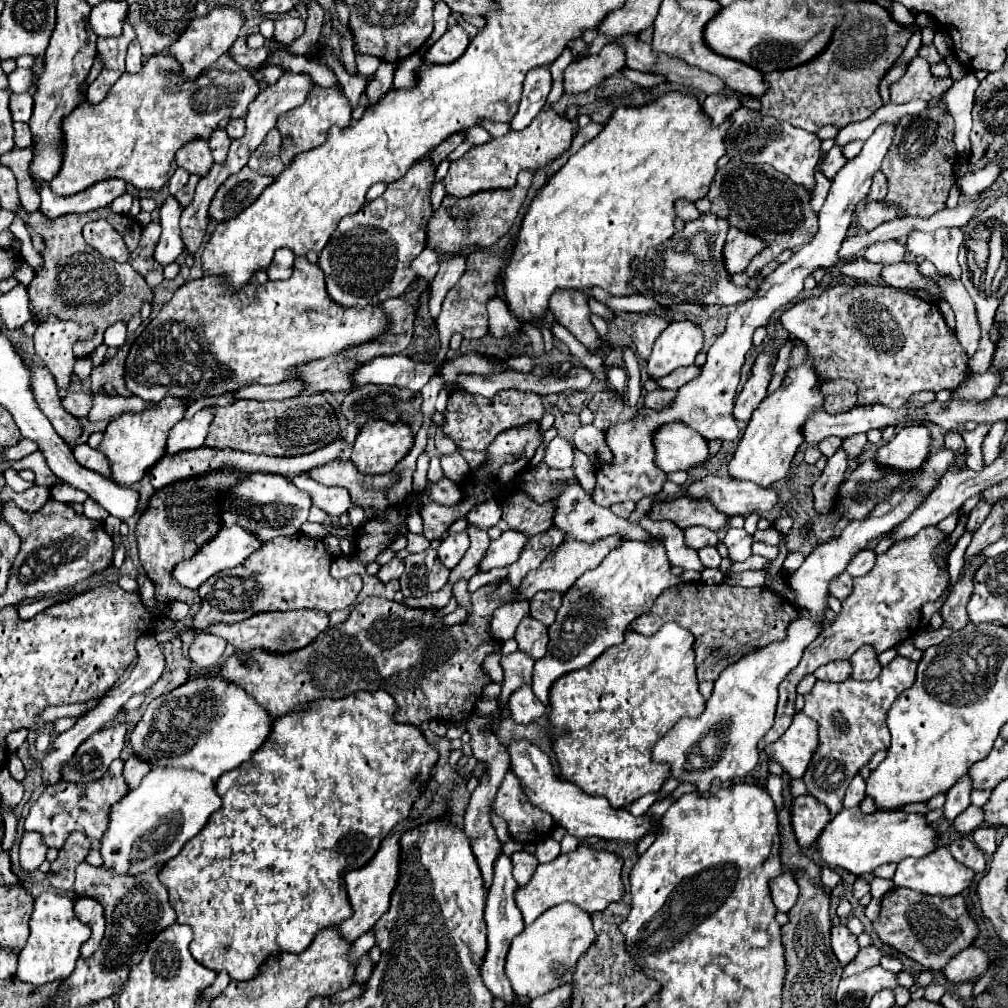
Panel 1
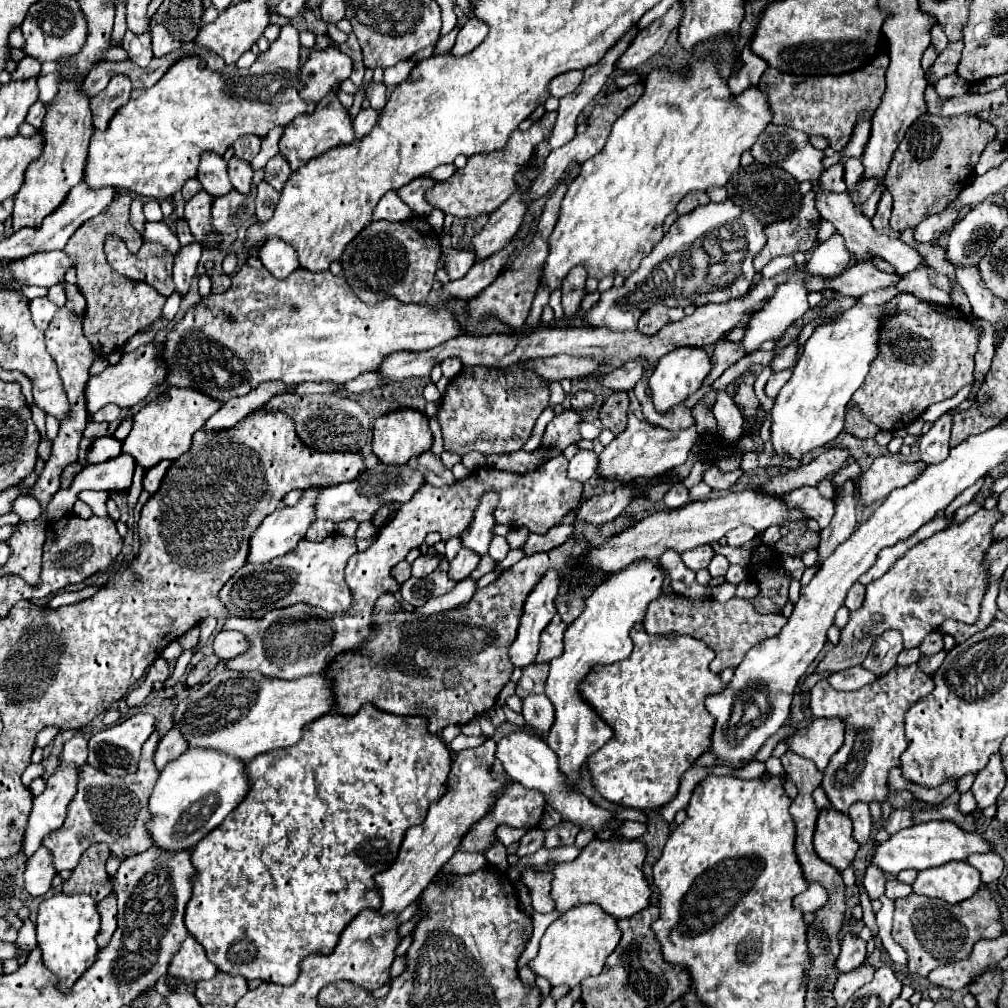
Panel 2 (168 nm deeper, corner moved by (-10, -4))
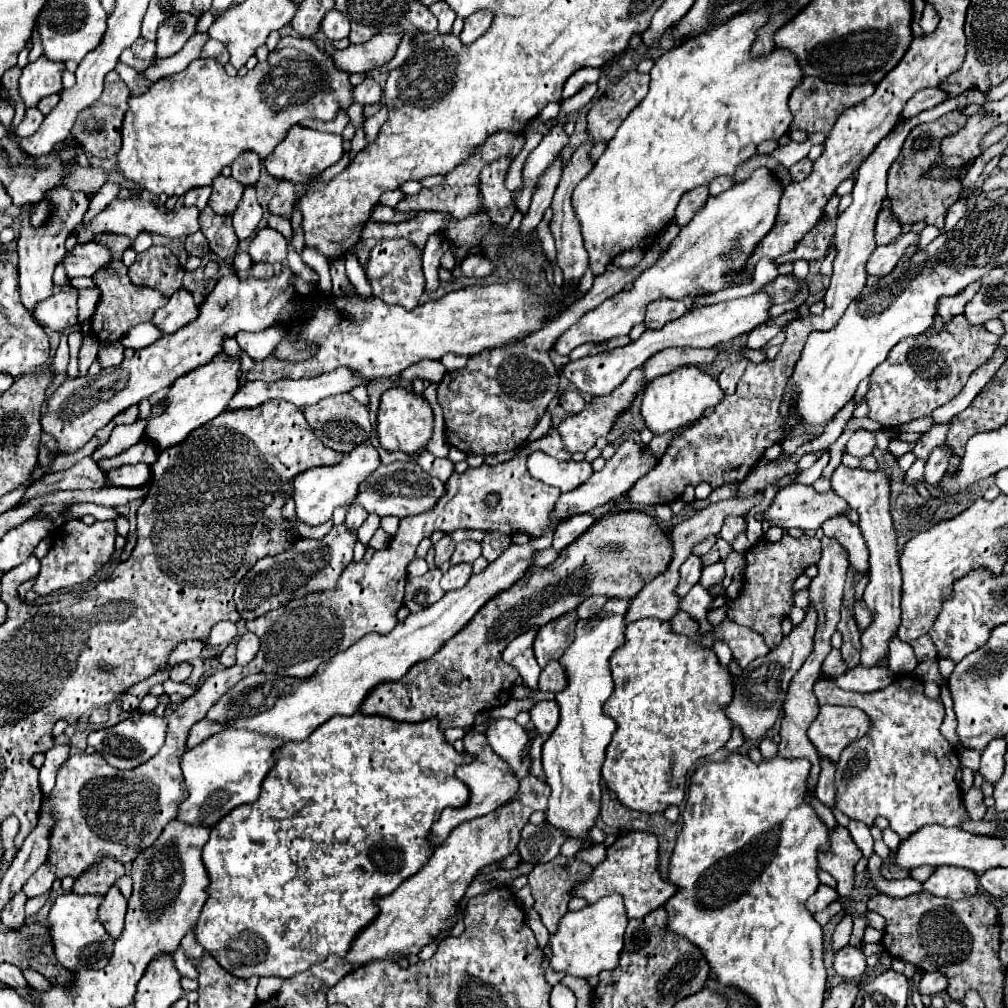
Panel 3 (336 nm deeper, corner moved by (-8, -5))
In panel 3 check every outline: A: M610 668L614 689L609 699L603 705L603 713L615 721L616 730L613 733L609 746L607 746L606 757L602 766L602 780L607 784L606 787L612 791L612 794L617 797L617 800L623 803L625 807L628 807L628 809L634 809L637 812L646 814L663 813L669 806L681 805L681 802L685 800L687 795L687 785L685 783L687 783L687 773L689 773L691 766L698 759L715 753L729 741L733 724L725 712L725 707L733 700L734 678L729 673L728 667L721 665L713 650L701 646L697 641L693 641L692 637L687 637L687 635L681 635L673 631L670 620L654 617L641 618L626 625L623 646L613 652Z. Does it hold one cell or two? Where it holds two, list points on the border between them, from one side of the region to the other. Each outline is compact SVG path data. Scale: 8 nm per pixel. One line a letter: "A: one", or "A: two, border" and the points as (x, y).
A: one

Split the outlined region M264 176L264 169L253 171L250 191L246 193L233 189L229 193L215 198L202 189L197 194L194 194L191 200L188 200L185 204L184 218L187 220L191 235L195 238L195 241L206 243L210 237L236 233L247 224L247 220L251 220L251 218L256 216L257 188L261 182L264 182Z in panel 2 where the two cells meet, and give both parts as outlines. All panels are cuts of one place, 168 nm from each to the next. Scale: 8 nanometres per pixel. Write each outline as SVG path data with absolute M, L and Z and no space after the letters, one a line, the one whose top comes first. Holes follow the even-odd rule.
M264 169L253 171L250 191L246 193L230 190L229 193L215 198L211 208L212 223L218 235L236 233L256 216L257 188L264 182Z
M202 189L185 204L184 218L187 220L191 235L196 242L206 243L210 237L218 235L211 215L214 200L215 197L211 197L211 194Z

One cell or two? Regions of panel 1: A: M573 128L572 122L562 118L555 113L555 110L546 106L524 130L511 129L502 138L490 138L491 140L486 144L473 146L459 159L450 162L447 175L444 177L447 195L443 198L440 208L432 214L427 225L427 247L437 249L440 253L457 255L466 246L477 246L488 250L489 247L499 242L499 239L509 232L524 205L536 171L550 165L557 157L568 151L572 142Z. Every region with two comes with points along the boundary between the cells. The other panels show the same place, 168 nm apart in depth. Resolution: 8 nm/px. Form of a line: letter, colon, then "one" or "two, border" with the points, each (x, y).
A: two, border (535, 171), (523, 170), (509, 188), (483, 190), (464, 197), (447, 195)

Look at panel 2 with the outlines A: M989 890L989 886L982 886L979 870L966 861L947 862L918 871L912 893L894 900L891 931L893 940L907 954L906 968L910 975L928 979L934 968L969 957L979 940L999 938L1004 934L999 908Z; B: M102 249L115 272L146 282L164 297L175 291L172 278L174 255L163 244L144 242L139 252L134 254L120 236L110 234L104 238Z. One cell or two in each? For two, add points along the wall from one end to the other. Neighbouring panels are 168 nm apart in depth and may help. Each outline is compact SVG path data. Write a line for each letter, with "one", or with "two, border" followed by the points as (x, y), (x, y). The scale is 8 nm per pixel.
A: two, border (981, 886), (973, 895), (959, 903), (949, 903), (942, 899), (912, 893)
B: one

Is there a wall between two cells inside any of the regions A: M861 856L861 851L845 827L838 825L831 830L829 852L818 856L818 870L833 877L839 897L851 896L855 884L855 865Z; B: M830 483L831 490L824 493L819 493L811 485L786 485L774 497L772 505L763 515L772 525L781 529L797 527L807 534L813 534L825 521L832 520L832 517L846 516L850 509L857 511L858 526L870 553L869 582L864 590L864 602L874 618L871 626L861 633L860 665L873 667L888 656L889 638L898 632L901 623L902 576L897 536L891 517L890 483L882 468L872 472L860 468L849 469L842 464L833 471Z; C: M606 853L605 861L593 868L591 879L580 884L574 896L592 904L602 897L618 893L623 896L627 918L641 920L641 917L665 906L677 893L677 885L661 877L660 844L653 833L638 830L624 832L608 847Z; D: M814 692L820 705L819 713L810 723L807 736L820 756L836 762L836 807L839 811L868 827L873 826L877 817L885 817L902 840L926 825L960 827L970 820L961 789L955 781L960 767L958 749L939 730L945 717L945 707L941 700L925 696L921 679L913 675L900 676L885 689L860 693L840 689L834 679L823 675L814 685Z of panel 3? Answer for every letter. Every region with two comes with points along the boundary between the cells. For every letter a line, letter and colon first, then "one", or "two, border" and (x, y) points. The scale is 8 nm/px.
A: one
B: two, border (831, 490), (841, 496), (850, 508)
C: one
D: two, border (820, 706), (827, 703), (856, 706), (871, 721), (868, 731), (853, 741), (837, 761)

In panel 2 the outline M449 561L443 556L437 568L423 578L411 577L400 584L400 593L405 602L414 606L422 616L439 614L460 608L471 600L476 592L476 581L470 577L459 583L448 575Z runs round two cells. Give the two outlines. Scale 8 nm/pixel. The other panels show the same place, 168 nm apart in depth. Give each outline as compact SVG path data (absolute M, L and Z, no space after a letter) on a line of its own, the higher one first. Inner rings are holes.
M443 556L437 568L423 578L411 577L400 584L400 593L405 602L415 608L423 606L429 599L447 594L456 588L456 581L448 575L449 561Z
M470 577L460 580L456 584L456 588L453 588L451 592L443 594L434 599L429 599L423 606L415 609L415 612L422 616L430 616L433 614L439 614L453 608L460 608L465 605L466 602L471 600L476 592L476 581Z

